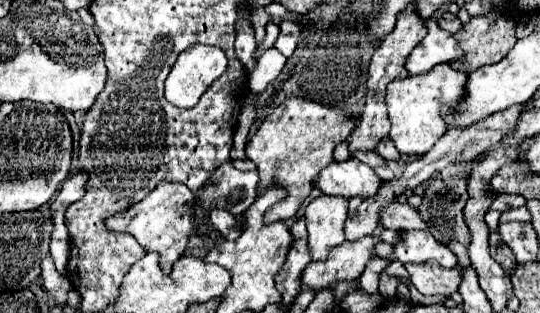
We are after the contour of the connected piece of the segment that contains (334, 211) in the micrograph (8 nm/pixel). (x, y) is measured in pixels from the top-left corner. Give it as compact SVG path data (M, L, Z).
M320 194L306 206L308 246L312 260L324 260L328 252L344 242L344 222L348 218L348 198Z

